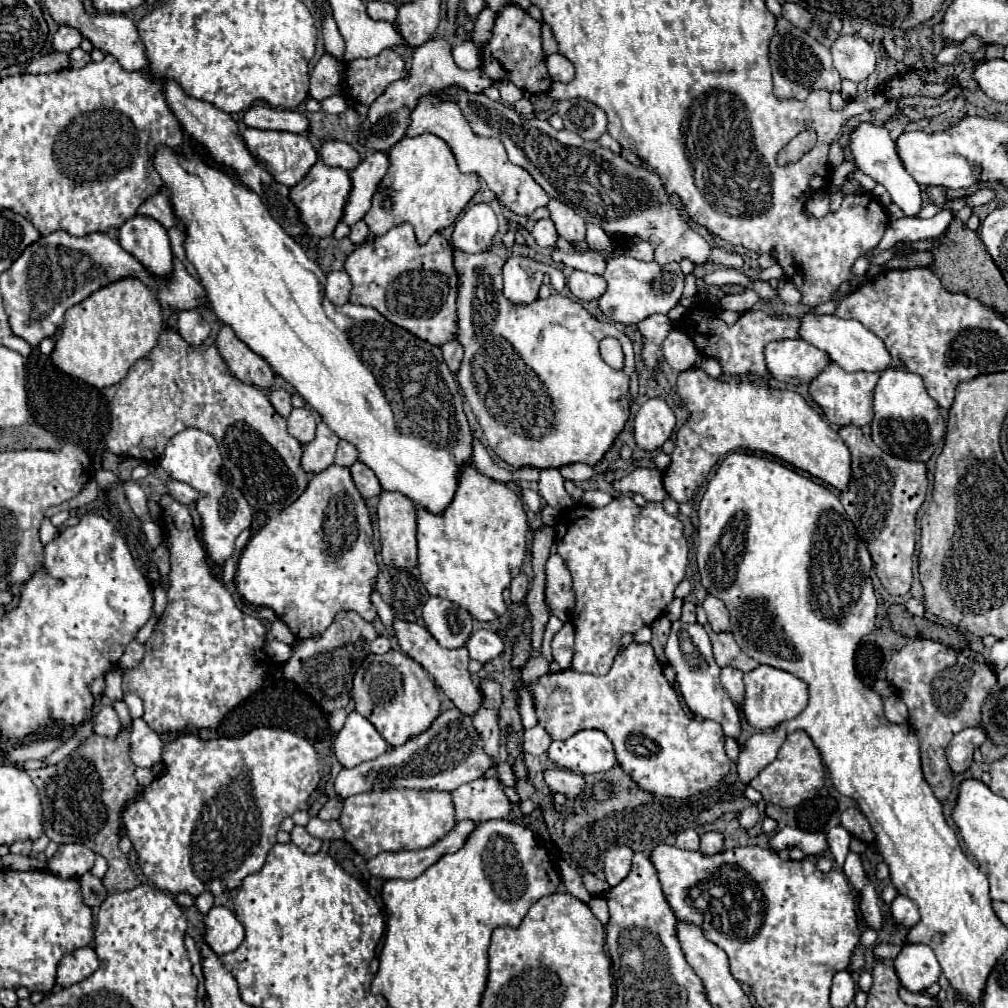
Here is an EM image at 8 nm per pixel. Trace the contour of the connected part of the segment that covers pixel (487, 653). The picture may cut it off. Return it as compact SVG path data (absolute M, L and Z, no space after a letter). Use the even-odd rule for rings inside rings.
M480 629L468 639L466 649L470 651L470 659L476 659L484 665L502 653L504 643L502 643L502 637L498 633Z

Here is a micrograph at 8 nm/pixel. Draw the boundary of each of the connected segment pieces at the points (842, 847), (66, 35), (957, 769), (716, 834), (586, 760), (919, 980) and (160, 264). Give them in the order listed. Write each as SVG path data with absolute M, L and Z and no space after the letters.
M832 827L828 831L828 845L830 845L830 851L832 851L838 865L844 863L848 851L850 851L850 839L852 837L844 827Z
M60 27L54 35L52 47L48 53L70 53L74 47L78 47L82 41L82 35L72 27Z
M968 727L960 733L956 733L946 749L946 759L948 765L954 773L966 773L974 761L974 751L988 739L984 729L978 727Z
M706 831L700 837L700 853L704 853L704 855L720 853L722 845L724 845L724 835L720 831Z
M578 731L564 741L552 741L548 759L578 775L606 773L616 765L612 741L602 731Z
M906 945L894 959L894 969L904 989L922 993L940 977L940 965L928 945Z
M134 215L120 225L118 241L150 273L166 277L172 271L172 249L166 229L152 217Z

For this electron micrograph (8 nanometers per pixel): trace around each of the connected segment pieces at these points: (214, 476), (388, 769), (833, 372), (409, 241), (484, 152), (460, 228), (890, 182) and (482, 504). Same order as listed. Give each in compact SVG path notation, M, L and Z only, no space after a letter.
M184 429L176 433L168 445L164 455L160 457L160 467L176 481L182 481L190 487L194 487L200 493L200 499L196 501L196 511L202 521L200 539L204 543L204 549L208 557L216 565L224 565L234 555L234 543L236 537L250 527L252 523L252 509L244 495L240 493L234 483L224 481L222 477L222 455L218 449L216 439L210 433L198 431L198 429Z
M456 707L440 713L428 731L406 741L402 747L382 753L378 759L360 763L352 769L342 769L334 781L334 789L340 797L358 795L364 791L386 791L392 787L408 787L416 791L454 791L456 787L480 779L494 761L482 751L480 737L472 725L472 719L460 713Z
M830 363L810 383L810 395L822 407L826 419L832 425L838 425L838 427L844 427L844 425L862 427L862 425L872 421L872 395L874 395L874 387L876 387L878 377L880 377L878 373L866 373L866 371L848 373L848 371L840 369L836 363Z
M410 225L392 227L386 235L374 237L346 259L346 273L352 279L350 301L370 305L388 321L412 331L416 337L444 345L456 337L456 295L458 273L454 269L452 245L442 233L434 233L426 245L418 245Z
M428 93L428 95L420 97L416 107L410 111L410 125L406 129L406 137L416 137L416 135L424 135L424 133L432 133L432 135L444 139L448 143L448 147L452 149L460 171L476 173L480 179L484 179L486 185L496 193L498 201L508 211L512 211L516 215L530 215L534 209L544 207L550 201L546 191L532 179L532 175L528 175L528 171L524 167L510 163L504 143L500 143L500 139L476 135L472 131L472 127L468 127L468 119L464 119L464 113L460 111L460 107L456 107L456 103L452 103L452 101L444 103L444 99L440 99L440 95L436 95L436 93Z
M476 203L468 207L464 217L456 223L452 243L464 253L480 253L490 249L492 237L498 231L496 213L488 203Z
M860 123L850 137L850 147L858 169L870 175L880 185L884 185L892 201L904 211L906 217L916 217L922 209L922 191L920 191L920 185L912 179L912 175L904 171L904 163L900 163L900 157L896 155L896 143L890 139L888 131L882 125L876 127L872 123Z
M472 461L460 465L458 489L452 503L440 513L432 515L428 509L418 507L418 569L420 579L430 595L438 595L442 599L450 599L464 607L478 621L494 621L504 611L504 589L510 587L510 581L520 573L528 557L528 517L518 491L508 487L506 483L494 481L484 475Z

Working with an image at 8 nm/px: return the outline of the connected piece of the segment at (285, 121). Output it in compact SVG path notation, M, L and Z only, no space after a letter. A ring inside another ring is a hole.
M256 105L246 111L244 123L254 129L276 129L288 133L306 133L310 129L310 119L306 113L274 109L268 105Z

